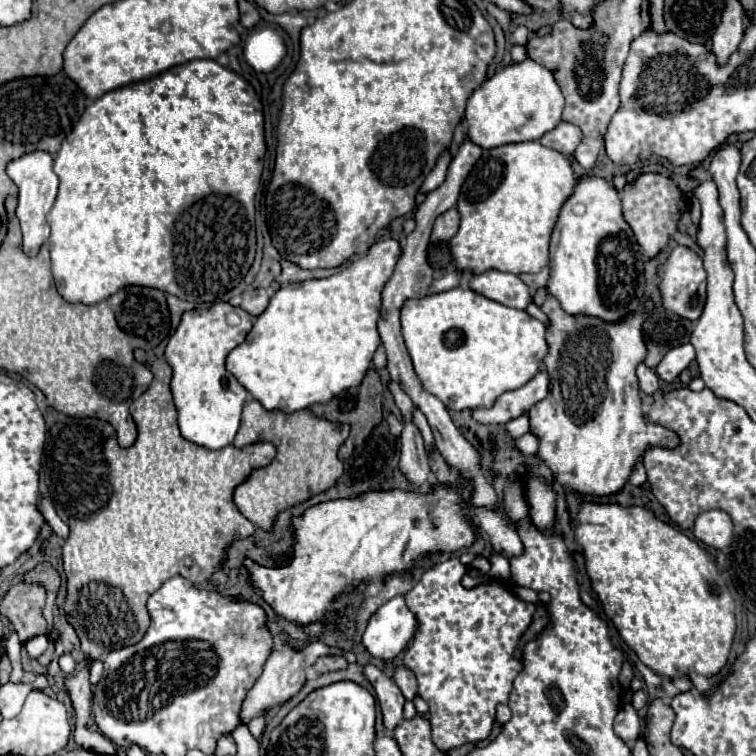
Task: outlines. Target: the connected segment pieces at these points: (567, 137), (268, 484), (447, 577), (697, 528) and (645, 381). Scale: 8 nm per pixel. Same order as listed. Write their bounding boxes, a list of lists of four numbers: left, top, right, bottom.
[[540,122,582,154],[233,400,350,530],[404,560,536,752],[694,510,732,548],[636,364,658,394]]

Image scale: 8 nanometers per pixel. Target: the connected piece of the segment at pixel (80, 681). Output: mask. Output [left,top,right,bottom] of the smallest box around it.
[65,667,92,724]

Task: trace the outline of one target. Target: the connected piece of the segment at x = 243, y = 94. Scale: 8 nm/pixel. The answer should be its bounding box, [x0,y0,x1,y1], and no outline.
[48,60,266,304]

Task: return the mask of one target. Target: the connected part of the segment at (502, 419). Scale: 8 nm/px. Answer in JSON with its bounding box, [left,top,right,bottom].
[472,368,548,424]

